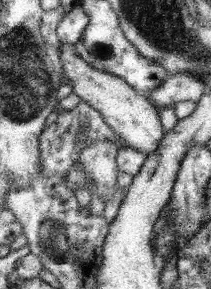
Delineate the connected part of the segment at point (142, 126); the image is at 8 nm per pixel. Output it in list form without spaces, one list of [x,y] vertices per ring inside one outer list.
[[[62,45],[59,57],[62,63],[62,72],[72,85],[73,93],[80,98],[81,102],[86,102],[96,108],[112,127],[112,130],[120,134],[130,147],[144,151],[148,155],[158,150],[166,131],[160,124],[160,109],[156,108],[146,95],[139,94],[122,78],[108,74],[107,71],[98,70],[90,63],[84,62],[84,58],[80,58],[74,45]]]

